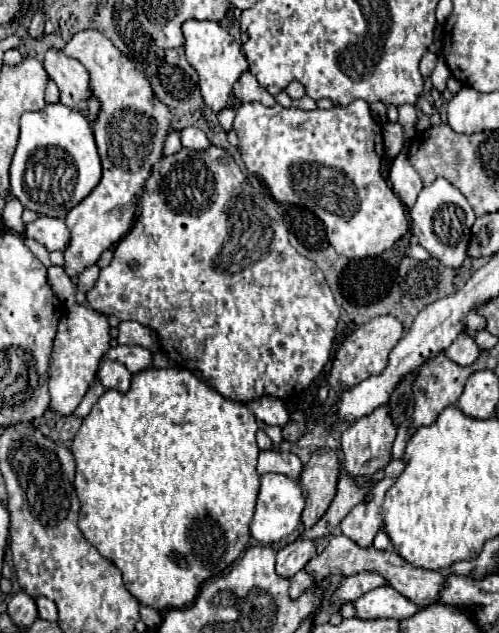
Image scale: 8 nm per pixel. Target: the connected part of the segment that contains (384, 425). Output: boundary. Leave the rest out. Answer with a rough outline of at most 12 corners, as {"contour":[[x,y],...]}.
{"contour":[[387,406],[341,436],[345,470],[359,484],[385,468],[397,430]]}

